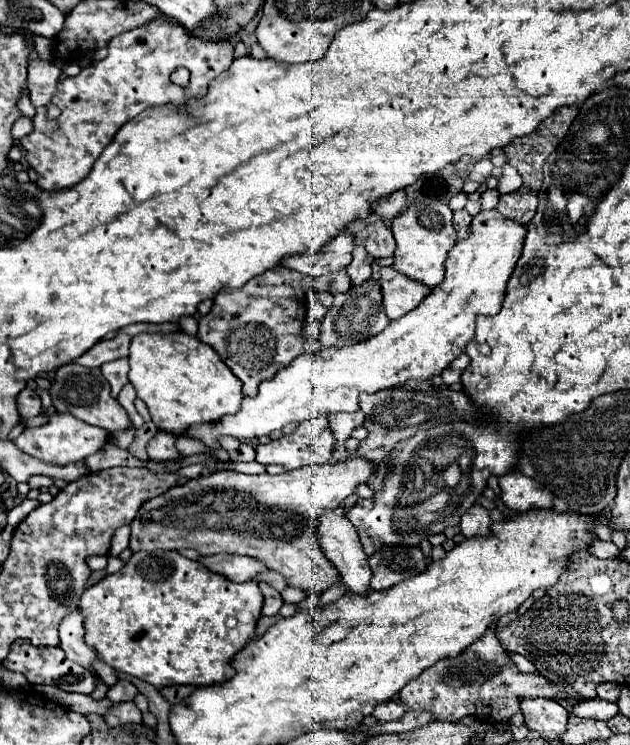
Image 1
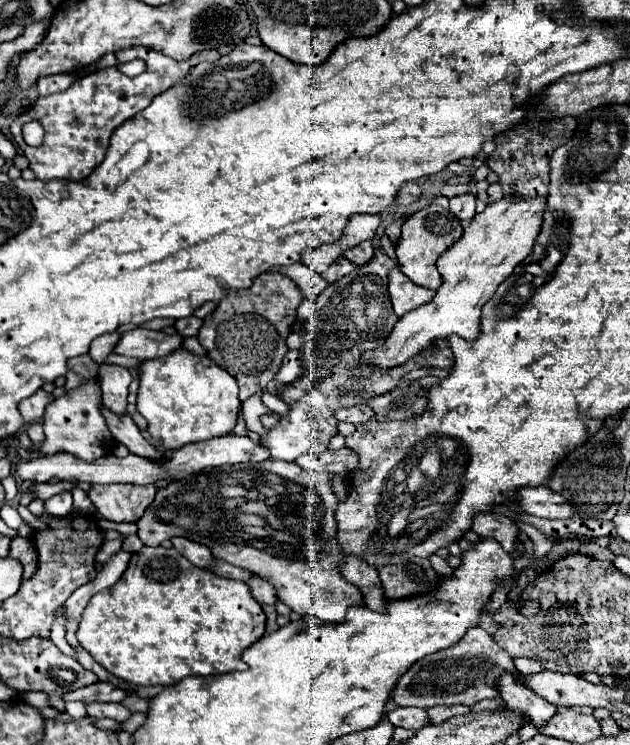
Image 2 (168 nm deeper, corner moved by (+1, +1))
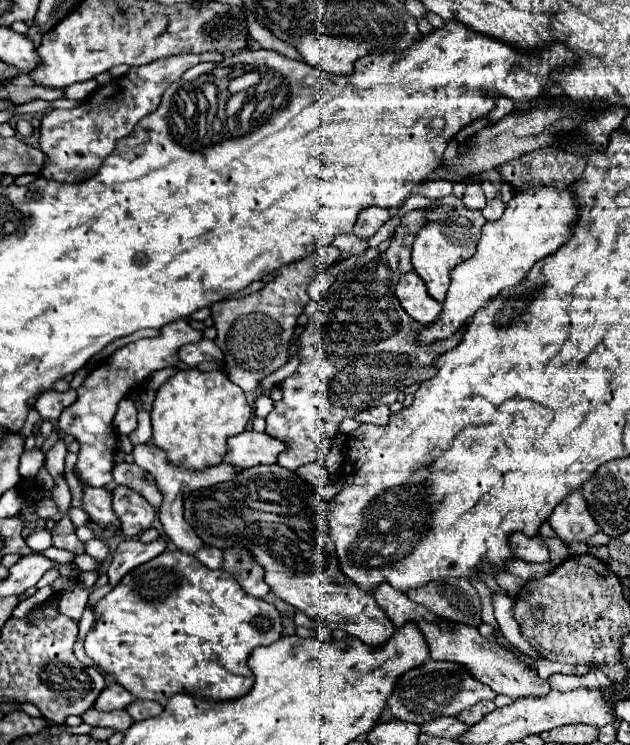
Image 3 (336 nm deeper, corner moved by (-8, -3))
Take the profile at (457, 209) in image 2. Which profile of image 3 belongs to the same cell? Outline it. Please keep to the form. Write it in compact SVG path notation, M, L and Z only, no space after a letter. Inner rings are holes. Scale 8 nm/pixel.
M467 186L463 196L463 206L467 210L483 210L485 208L485 196L479 186Z

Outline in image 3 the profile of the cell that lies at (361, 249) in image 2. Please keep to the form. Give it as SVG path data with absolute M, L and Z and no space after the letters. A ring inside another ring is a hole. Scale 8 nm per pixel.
M341 234L341 236L337 236L337 238L333 240L333 244L335 244L341 252L349 252L349 254L363 254L363 252L369 248L367 240L361 240L361 238L357 238L355 234Z

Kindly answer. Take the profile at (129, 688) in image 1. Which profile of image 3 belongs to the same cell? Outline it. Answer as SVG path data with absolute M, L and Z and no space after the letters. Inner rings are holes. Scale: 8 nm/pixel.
M107 684L107 688L101 692L101 696L97 698L97 704L93 704L93 708L111 712L111 710L123 710L131 702L133 702L133 696L125 688L121 688L119 684Z

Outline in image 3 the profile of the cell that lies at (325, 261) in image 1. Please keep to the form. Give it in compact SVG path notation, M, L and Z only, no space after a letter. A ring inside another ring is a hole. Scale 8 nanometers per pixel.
M371 206L371 208L363 210L361 216L357 218L357 224L353 228L353 234L369 240L387 220L389 220L389 212L387 210L377 208L377 206Z

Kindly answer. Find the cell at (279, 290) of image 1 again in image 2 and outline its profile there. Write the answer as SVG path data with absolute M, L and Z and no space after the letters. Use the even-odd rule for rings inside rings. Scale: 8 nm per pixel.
M264 272L254 280L254 284L250 288L230 290L216 304L214 312L204 318L204 324L198 332L198 342L208 350L208 356L220 368L224 368L228 374L232 374L238 380L240 400L246 400L252 394L264 390L274 380L274 376L282 364L282 358L288 352L286 338L292 332L292 324L296 320L296 310L298 310L300 302L302 302L302 292L294 280L290 280L288 276L284 276L280 272Z

